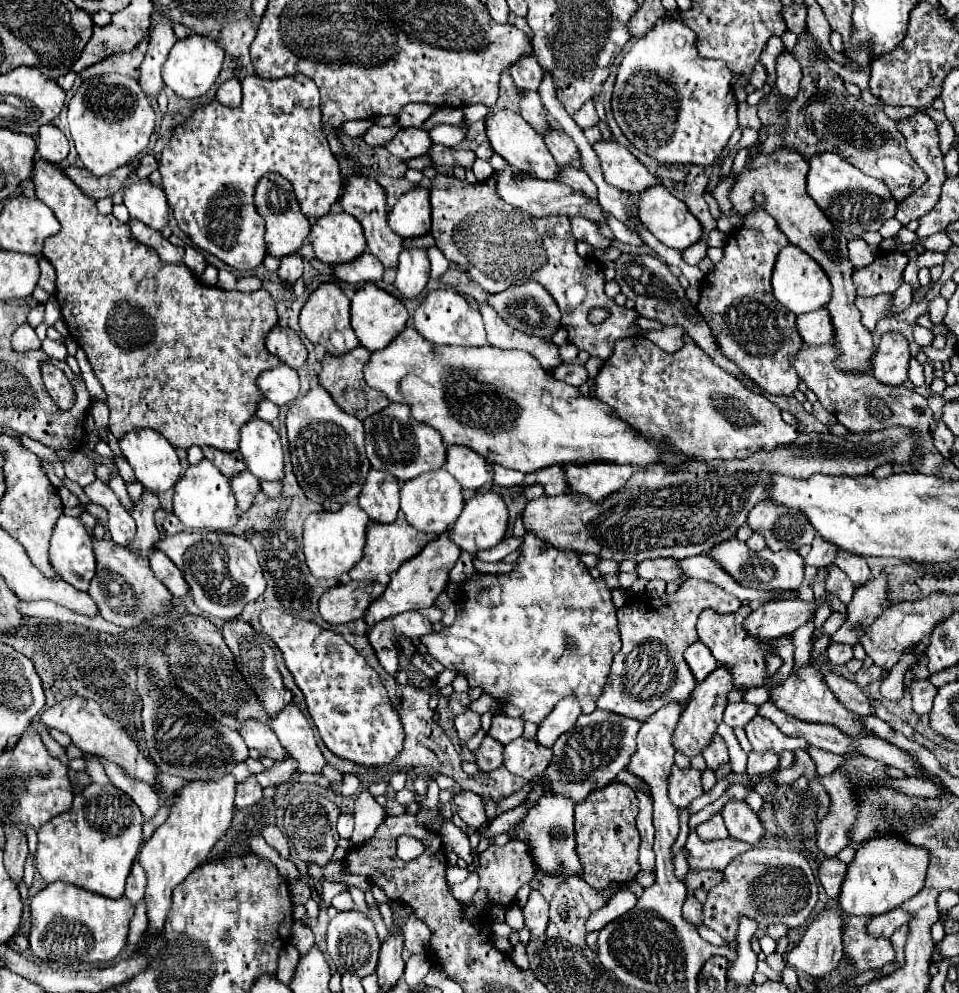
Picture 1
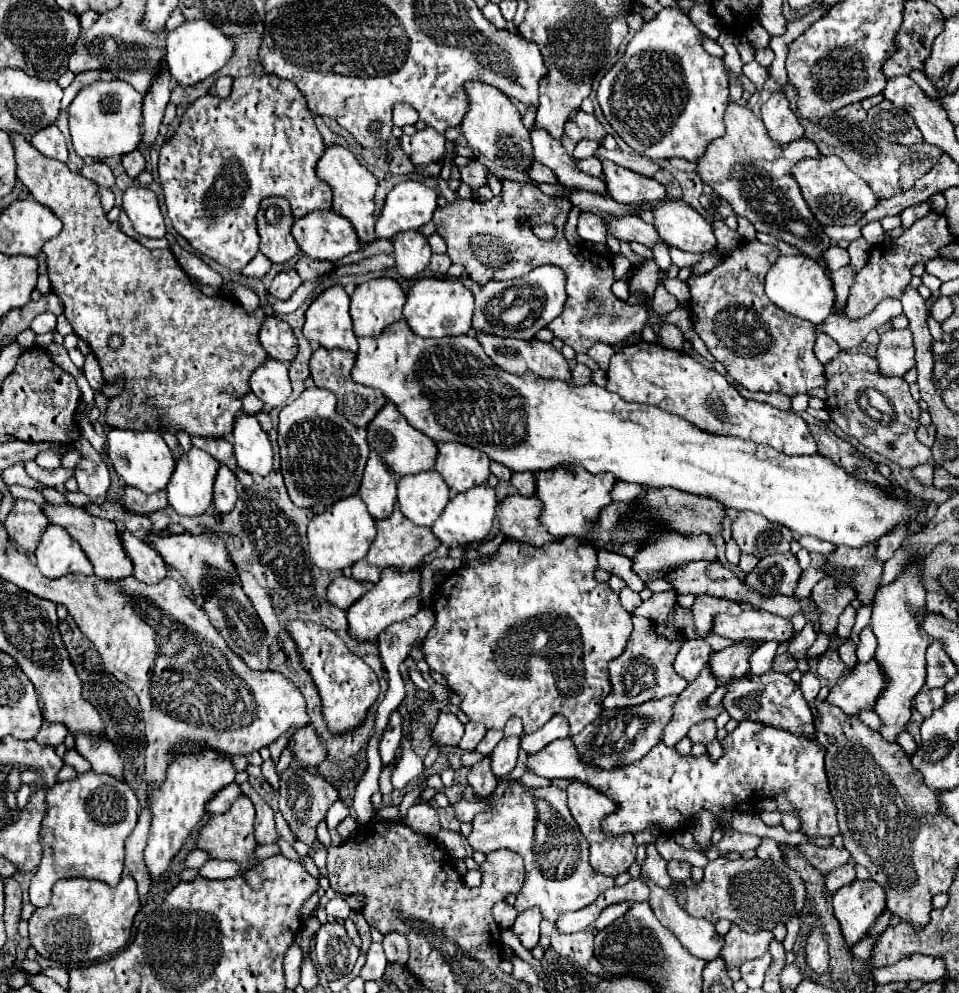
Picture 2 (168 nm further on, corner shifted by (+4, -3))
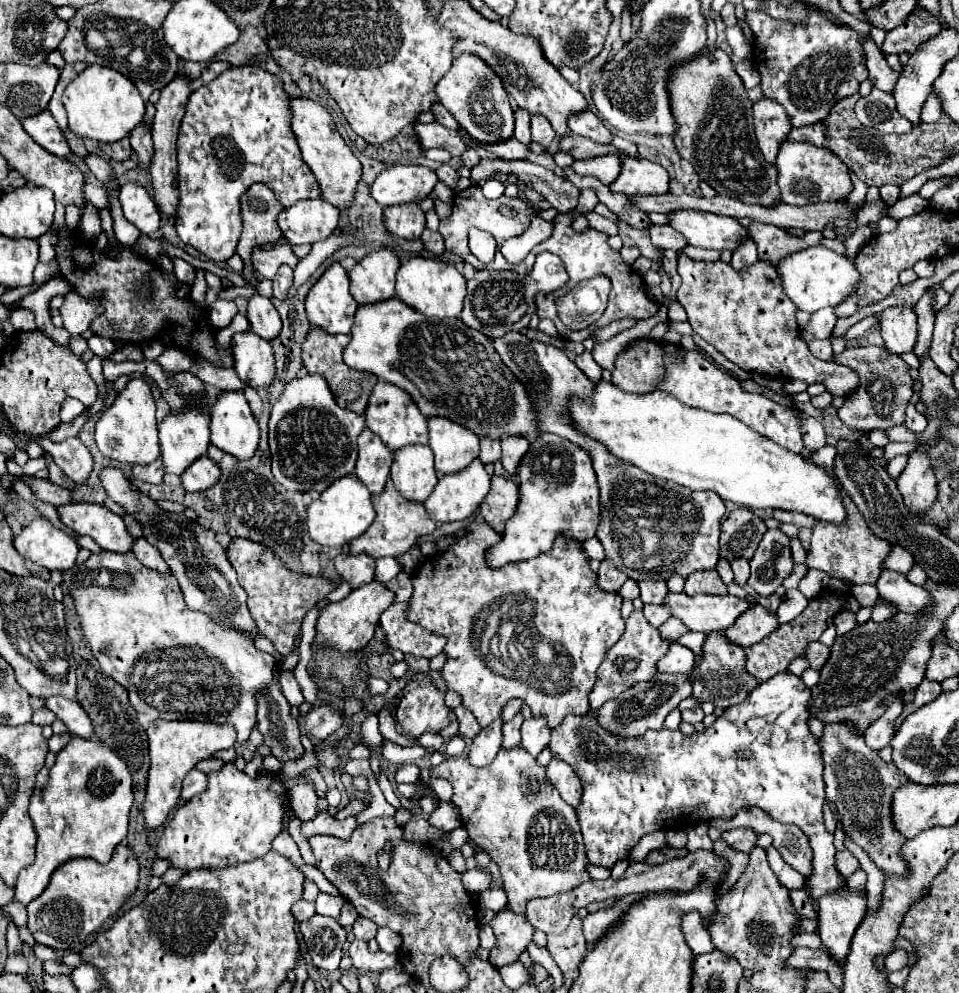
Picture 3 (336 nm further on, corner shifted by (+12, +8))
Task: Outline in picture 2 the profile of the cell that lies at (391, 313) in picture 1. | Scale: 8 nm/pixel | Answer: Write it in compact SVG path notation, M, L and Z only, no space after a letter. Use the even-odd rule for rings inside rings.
M371 279L351 295L351 319L357 337L379 337L389 325L403 319L405 295L395 279Z

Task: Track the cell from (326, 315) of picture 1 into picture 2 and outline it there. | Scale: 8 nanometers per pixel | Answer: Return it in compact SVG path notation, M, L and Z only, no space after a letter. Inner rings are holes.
M341 285L325 289L307 309L303 335L325 349L357 351L349 317L349 297Z

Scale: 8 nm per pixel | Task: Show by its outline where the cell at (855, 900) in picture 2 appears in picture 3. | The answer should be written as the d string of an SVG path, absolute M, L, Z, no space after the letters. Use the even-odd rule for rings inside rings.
M845 888L819 898L819 936L835 962L845 962L851 938L867 912L863 892Z

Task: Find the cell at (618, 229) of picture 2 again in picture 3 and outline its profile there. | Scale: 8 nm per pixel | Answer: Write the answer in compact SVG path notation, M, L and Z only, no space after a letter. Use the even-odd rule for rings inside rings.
M653 224L653 226L649 226L647 232L651 234L651 240L653 240L653 244L657 248L663 248L663 250L671 248L675 252L681 252L687 246L685 238L677 230L673 230L671 226L657 226L657 224Z

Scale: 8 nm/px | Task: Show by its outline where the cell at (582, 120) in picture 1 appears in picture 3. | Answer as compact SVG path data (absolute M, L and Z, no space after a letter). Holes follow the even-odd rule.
M585 110L581 114L575 114L569 118L569 128L579 134L579 136L585 136L593 142L599 142L599 144L611 144L611 130L591 112L591 110Z

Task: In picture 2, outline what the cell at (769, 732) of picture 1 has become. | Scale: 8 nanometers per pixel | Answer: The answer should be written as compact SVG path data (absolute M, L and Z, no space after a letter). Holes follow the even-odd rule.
M749 719L741 721L735 731L731 731L725 741L723 741L725 755L713 763L707 755L703 757L681 757L673 747L667 747L663 743L655 745L641 761L635 761L627 767L617 767L613 771L603 771L603 769L593 769L587 767L579 761L579 755L569 739L553 741L541 753L533 753L527 757L527 769L533 771L539 777L545 779L557 779L557 777L569 777L569 779L579 779L579 781L589 781L595 789L605 793L617 803L617 811L609 815L603 823L605 831L611 835L623 835L623 833L635 833L643 831L649 823L659 823L667 833L673 833L681 827L687 827L691 823L691 817L699 809L711 809L717 813L719 809L731 809L731 811L743 811L746 814L756 814L762 811L797 811L799 819L803 823L801 831L807 835L825 835L831 837L839 833L837 829L837 819L835 819L835 803L831 799L829 787L827 787L827 775L825 775L825 749L819 743L793 737L791 733L783 729L775 729L763 723L753 723Z

